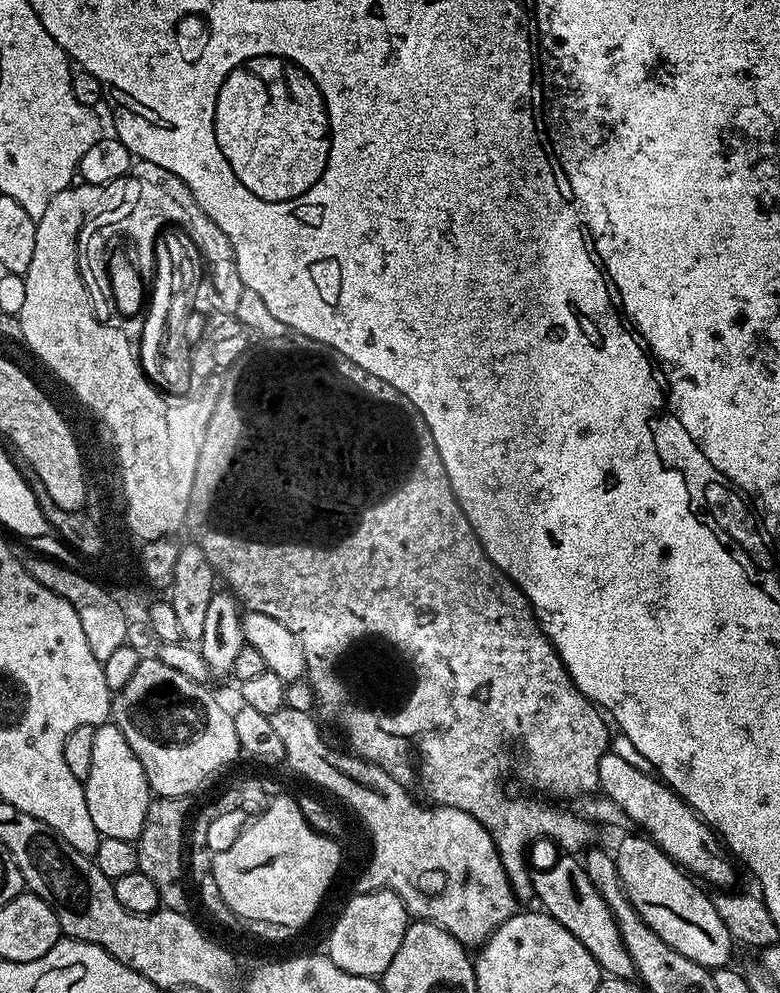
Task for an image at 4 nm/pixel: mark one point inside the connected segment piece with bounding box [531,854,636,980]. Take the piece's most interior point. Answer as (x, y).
(565, 891)

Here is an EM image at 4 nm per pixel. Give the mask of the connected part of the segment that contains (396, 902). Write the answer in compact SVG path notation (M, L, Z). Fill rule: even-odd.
M387 890L360 892L341 910L328 936L326 955L350 974L383 977L390 962L394 962L394 954L398 954L398 946L402 946L409 923L408 911L398 894Z

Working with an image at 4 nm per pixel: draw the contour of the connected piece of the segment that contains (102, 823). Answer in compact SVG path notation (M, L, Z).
M105 722L96 728L94 758L83 786L86 806L90 806L90 818L101 836L126 838L133 842L140 839L150 799L148 779L142 770L142 762L138 762L134 750L130 750L130 742L126 742L116 724Z

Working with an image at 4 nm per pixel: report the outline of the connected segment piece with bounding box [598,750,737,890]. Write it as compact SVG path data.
M611 750L605 752L602 762L598 762L598 778L599 791L616 802L633 825L641 824L648 839L657 844L675 864L679 864L697 881L705 885L713 884L713 889L728 890L733 887L731 884L736 880L737 865L728 849L719 835L667 784L650 772L630 766Z

